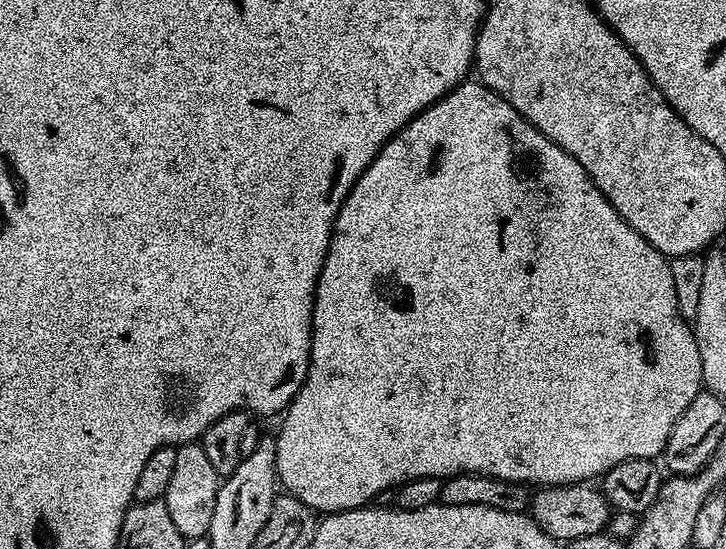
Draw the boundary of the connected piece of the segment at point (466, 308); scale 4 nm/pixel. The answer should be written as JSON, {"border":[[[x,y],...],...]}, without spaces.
{"border":[[[465,82],[457,88],[451,88],[438,102],[422,110],[401,132],[397,132],[382,146],[382,150],[366,166],[350,194],[342,202],[332,223],[332,237],[328,243],[328,253],[316,283],[316,301],[312,307],[312,353],[308,363],[308,376],[296,399],[288,405],[283,413],[284,421],[280,424],[280,433],[275,433],[276,442],[276,478],[287,495],[300,500],[307,508],[317,514],[348,512],[351,508],[362,508],[373,503],[375,496],[384,491],[395,489],[401,484],[409,484],[414,478],[434,478],[443,481],[460,472],[476,472],[480,476],[502,478],[515,484],[525,486],[555,486],[557,484],[583,484],[603,477],[614,466],[627,460],[652,460],[663,453],[670,438],[670,430],[678,418],[694,402],[696,395],[702,391],[704,383],[702,358],[699,357],[698,344],[695,341],[693,325],[680,313],[680,296],[676,293],[676,276],[672,273],[669,257],[662,255],[638,230],[634,230],[614,210],[614,206],[594,186],[594,182],[582,170],[582,166],[566,150],[559,148],[553,140],[546,138],[529,120],[522,118],[508,100],[503,100],[496,92],[491,92],[485,84]]]}

